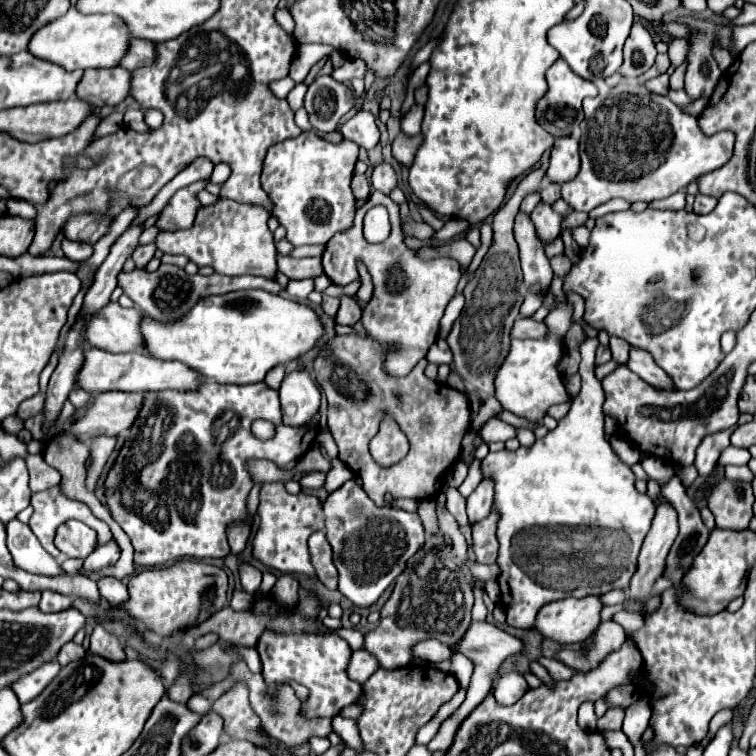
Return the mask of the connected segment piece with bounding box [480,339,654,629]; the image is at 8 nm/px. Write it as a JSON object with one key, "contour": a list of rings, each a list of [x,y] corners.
{"contour":[[[586,339],[580,345],[580,355],[582,355],[582,363],[580,363],[580,375],[582,375],[582,389],[580,393],[572,399],[572,409],[568,411],[568,415],[564,419],[558,421],[558,427],[554,431],[548,431],[542,439],[536,439],[534,445],[530,447],[518,447],[516,451],[496,451],[496,453],[488,453],[482,463],[480,463],[480,471],[482,477],[490,477],[494,487],[496,487],[496,495],[494,495],[494,509],[498,511],[498,543],[500,543],[500,553],[498,553],[498,567],[500,567],[500,575],[498,583],[501,591],[501,602],[505,605],[506,623],[516,627],[516,629],[532,629],[536,615],[540,611],[540,607],[544,607],[546,603],[564,599],[564,597],[586,597],[586,595],[604,595],[612,589],[628,589],[628,581],[632,577],[632,573],[636,571],[636,557],[640,553],[642,541],[648,535],[650,523],[652,523],[652,509],[654,503],[648,495],[640,495],[634,487],[634,473],[632,469],[620,461],[620,457],[612,451],[612,445],[606,441],[604,437],[604,413],[602,413],[602,403],[604,403],[604,391],[600,381],[594,377],[594,355],[596,355],[596,347],[598,347],[598,339]]]}

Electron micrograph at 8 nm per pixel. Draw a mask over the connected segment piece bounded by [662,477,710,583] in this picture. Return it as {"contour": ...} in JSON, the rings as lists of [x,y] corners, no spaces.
{"contour":[[[672,477],[662,487],[662,495],[672,503],[672,507],[678,513],[680,531],[678,531],[678,537],[666,559],[666,575],[670,575],[672,583],[678,583],[684,577],[684,573],[688,571],[694,557],[706,545],[710,531],[702,523],[700,511],[698,511],[694,499],[690,499],[686,495],[686,489],[680,485],[678,477]]]}

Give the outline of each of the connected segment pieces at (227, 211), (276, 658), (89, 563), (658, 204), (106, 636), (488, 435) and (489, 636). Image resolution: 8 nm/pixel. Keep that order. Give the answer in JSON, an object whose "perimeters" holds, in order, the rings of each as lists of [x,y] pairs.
{"perimeters":[[[[218,199],[210,207],[202,207],[196,215],[192,229],[162,231],[156,237],[156,245],[164,253],[188,255],[198,267],[210,265],[220,275],[260,275],[276,279],[276,247],[272,233],[266,225],[268,213],[262,207],[250,207],[234,203],[230,199]]],[[[264,629],[256,645],[262,659],[262,675],[272,687],[274,683],[296,681],[310,689],[308,701],[302,705],[304,717],[332,717],[338,715],[342,707],[356,703],[362,695],[362,685],[348,679],[346,667],[352,655],[352,649],[338,635],[328,633],[276,633]]],[[[114,539],[106,545],[98,545],[92,555],[88,555],[84,559],[84,571],[100,571],[102,567],[108,567],[108,565],[114,565],[120,557],[120,549],[118,545],[114,543]]],[[[678,191],[676,195],[670,195],[668,199],[652,201],[648,207],[650,209],[684,209],[684,205],[686,205],[686,195],[682,191]]],[[[96,625],[94,633],[90,635],[90,649],[88,651],[94,653],[94,655],[100,655],[104,659],[110,659],[110,661],[124,661],[126,659],[124,647],[118,641],[118,637],[114,637],[112,633],[108,633],[100,625]]],[[[488,419],[480,429],[478,429],[478,435],[482,437],[484,443],[492,443],[492,441],[508,441],[512,439],[516,433],[514,433],[514,427],[504,423],[504,421],[498,421],[498,419]]],[[[486,621],[472,623],[470,629],[466,631],[464,639],[458,643],[456,649],[474,661],[474,675],[472,675],[472,683],[470,683],[470,687],[468,687],[468,693],[466,693],[464,703],[462,703],[448,719],[442,721],[442,725],[440,725],[440,729],[438,729],[438,733],[436,733],[436,737],[428,743],[430,753],[434,753],[434,751],[446,751],[448,745],[452,745],[454,731],[458,729],[460,721],[462,721],[462,719],[484,699],[484,695],[490,691],[490,677],[498,671],[498,667],[500,667],[506,659],[510,659],[510,657],[524,655],[524,643],[522,643],[518,637],[514,637],[514,635],[510,635],[510,633],[506,633],[506,631],[498,629],[498,627],[492,625],[492,623],[486,623]]]]}

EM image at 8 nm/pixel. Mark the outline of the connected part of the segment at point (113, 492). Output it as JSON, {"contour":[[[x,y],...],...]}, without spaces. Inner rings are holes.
{"contour":[[[202,381],[200,387],[196,391],[150,391],[144,393],[144,403],[140,407],[140,415],[136,425],[130,427],[132,437],[128,437],[112,465],[112,469],[108,471],[106,479],[104,479],[104,495],[106,495],[106,505],[110,509],[112,519],[126,531],[126,535],[132,539],[134,547],[134,563],[141,567],[158,567],[182,559],[182,557],[196,557],[196,559],[206,559],[206,557],[226,557],[230,553],[228,547],[228,539],[226,539],[226,525],[230,521],[236,519],[244,519],[246,517],[246,497],[252,489],[252,479],[246,471],[246,461],[248,459],[270,459],[274,461],[278,467],[288,467],[292,461],[296,461],[298,457],[302,457],[314,443],[316,437],[316,427],[320,421],[320,413],[316,413],[316,419],[312,419],[312,423],[308,423],[308,427],[288,427],[282,423],[282,415],[280,415],[280,401],[278,401],[278,391],[270,389],[264,381],[260,383],[250,383],[250,385],[220,385],[216,381]],[[254,419],[272,419],[276,423],[276,437],[270,441],[260,441],[250,433],[250,423]],[[160,429],[170,429],[166,439],[160,443]]]}

